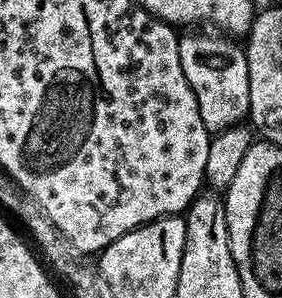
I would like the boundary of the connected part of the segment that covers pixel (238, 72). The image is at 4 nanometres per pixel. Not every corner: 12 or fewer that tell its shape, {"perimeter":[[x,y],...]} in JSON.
{"perimeter":[[183,32],[180,67],[211,131],[250,111],[246,50]]}

